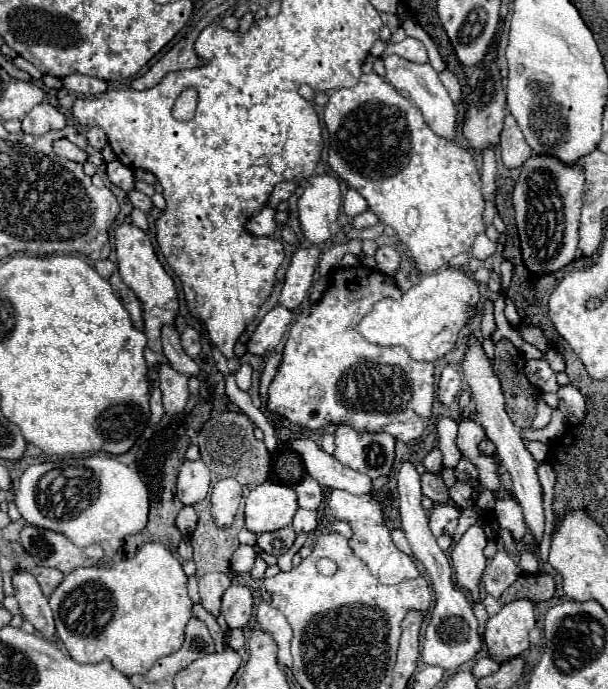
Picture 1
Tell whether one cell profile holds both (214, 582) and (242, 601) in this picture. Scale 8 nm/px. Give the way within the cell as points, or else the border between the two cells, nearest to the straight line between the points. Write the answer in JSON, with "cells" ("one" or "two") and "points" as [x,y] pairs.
{"cells":"two","points":[[220,613],[221,599],[223,593],[232,585],[232,582]]}

